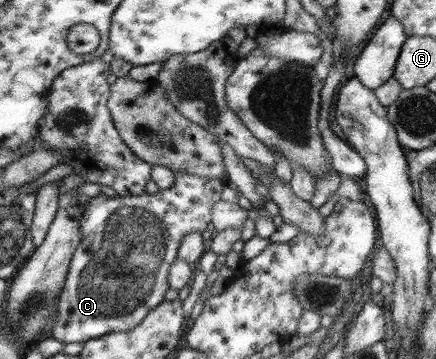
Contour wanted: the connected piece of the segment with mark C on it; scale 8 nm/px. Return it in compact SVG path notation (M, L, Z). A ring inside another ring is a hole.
M173 172L174 181L169 188L153 194L143 191L137 196L106 196L102 192L91 197L79 218L79 246L70 258L67 274L58 294L58 318L52 329L55 340L85 342L111 332L126 332L164 301L167 292L167 272L176 259L181 239L187 233L201 233L211 222L211 206L219 201L226 182L217 178L201 178L197 174Z

